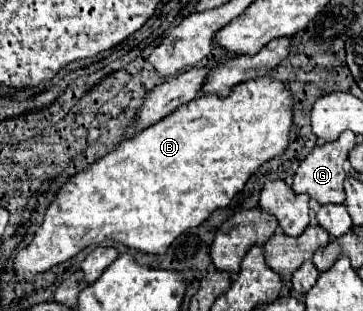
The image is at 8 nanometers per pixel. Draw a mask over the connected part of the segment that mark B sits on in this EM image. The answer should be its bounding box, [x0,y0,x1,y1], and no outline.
[17,38,293,278]

